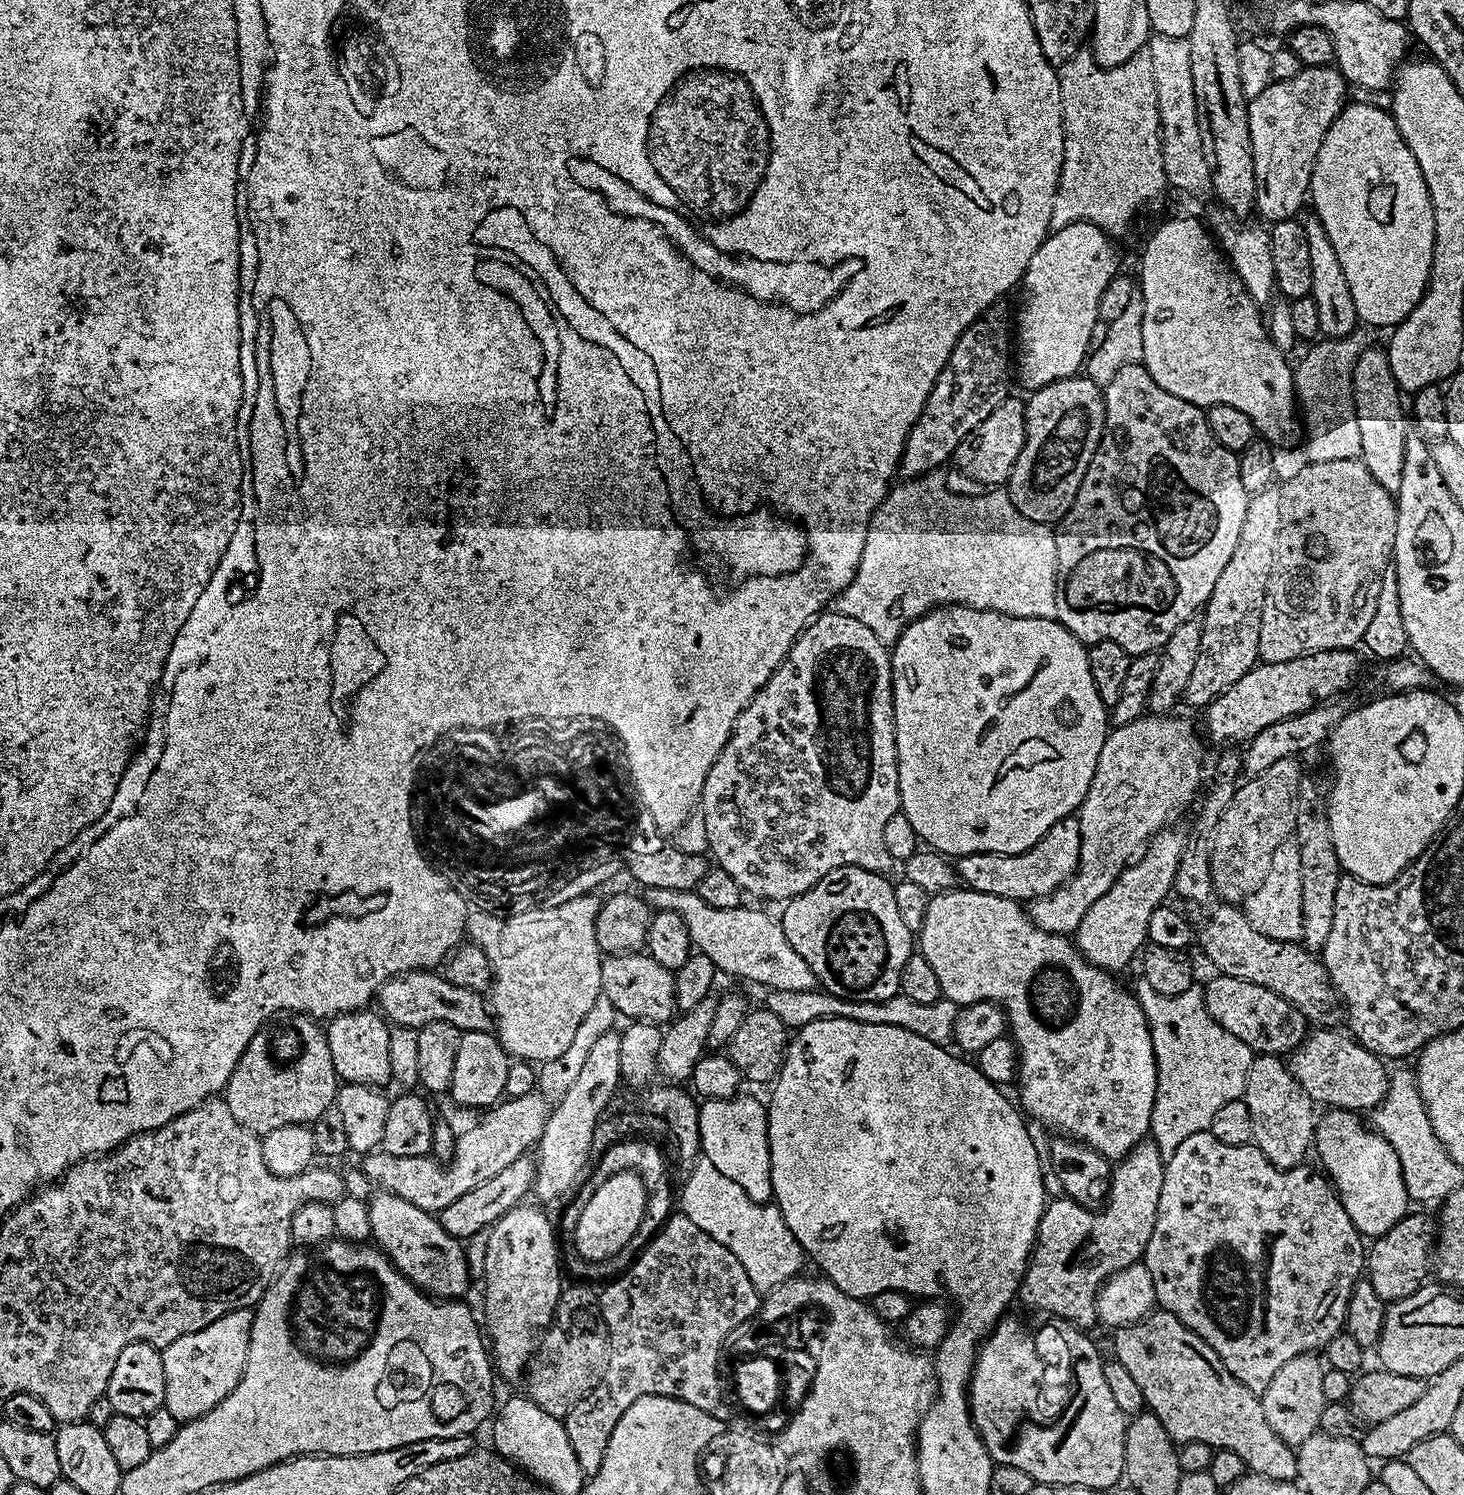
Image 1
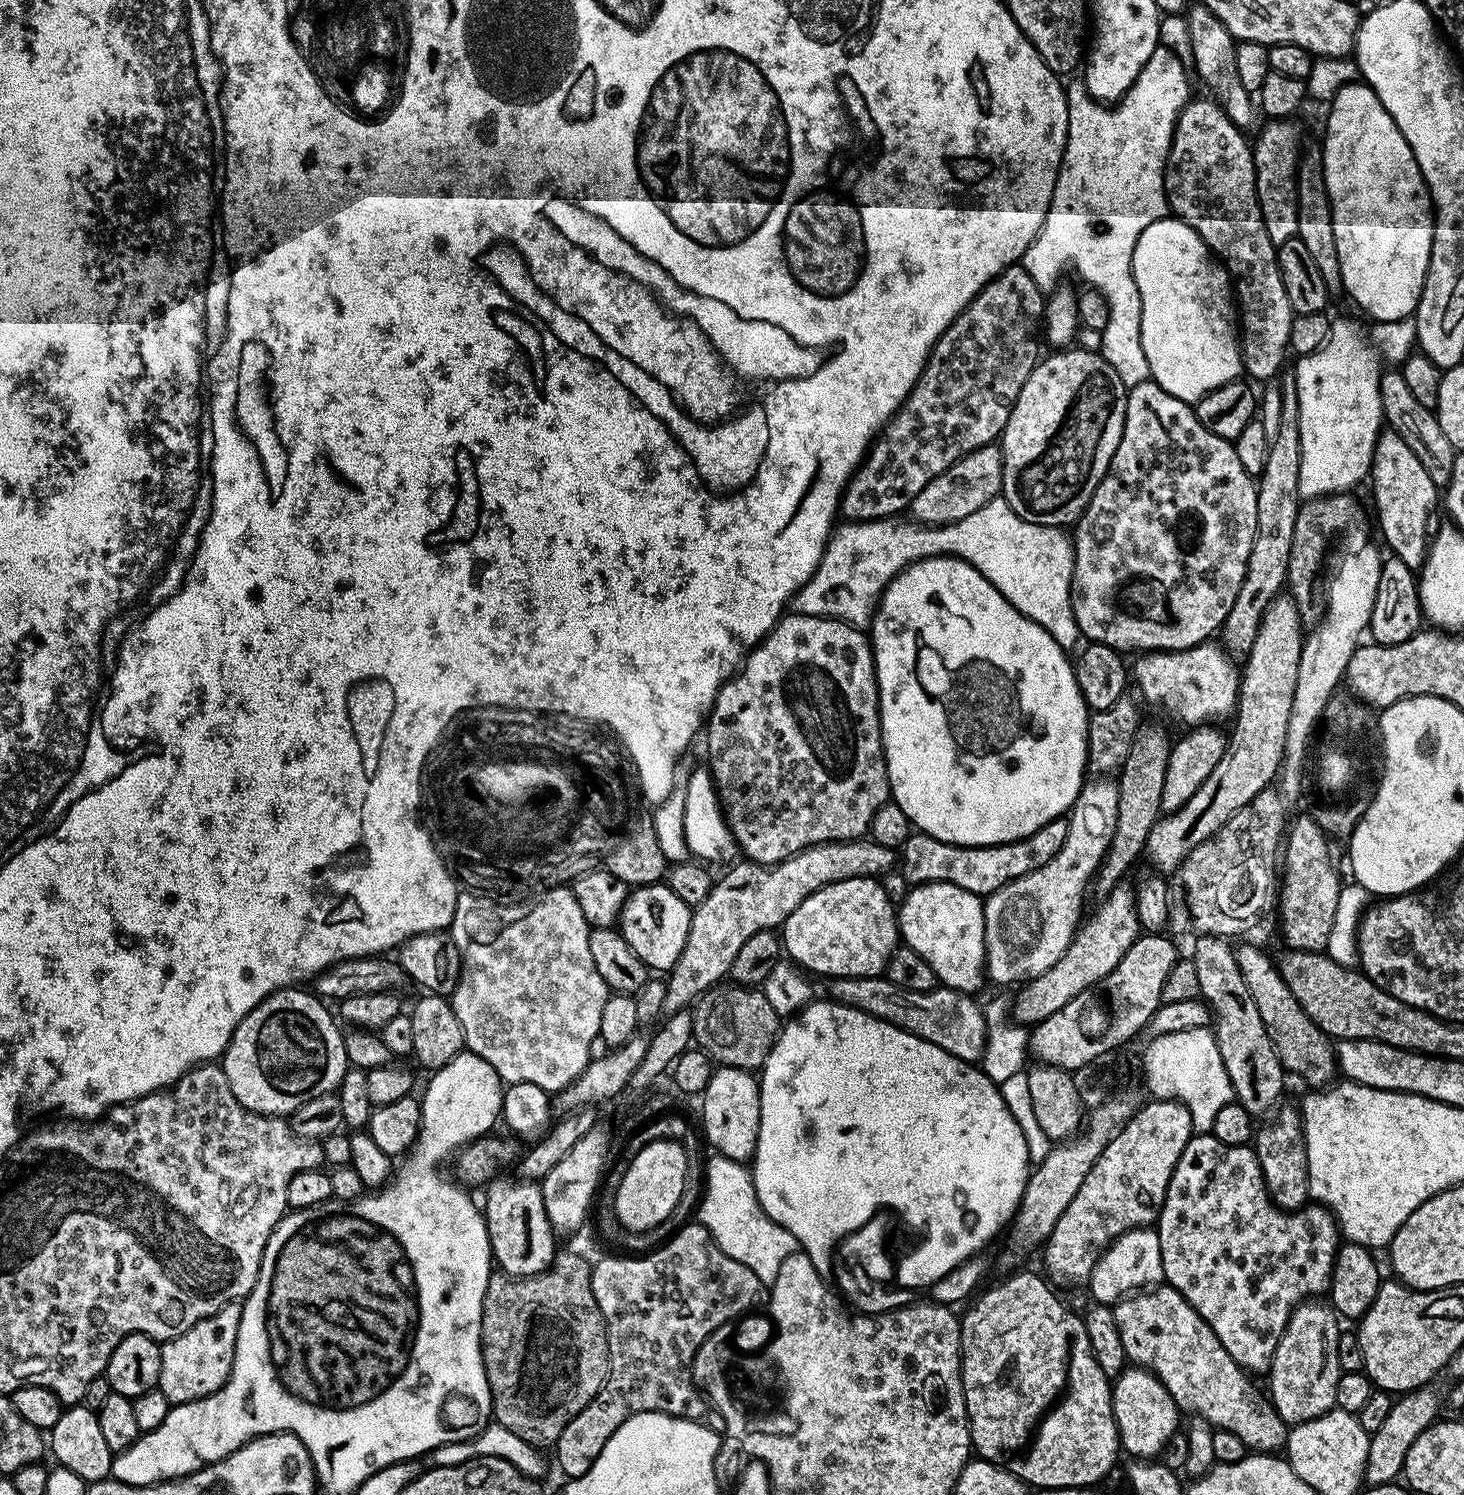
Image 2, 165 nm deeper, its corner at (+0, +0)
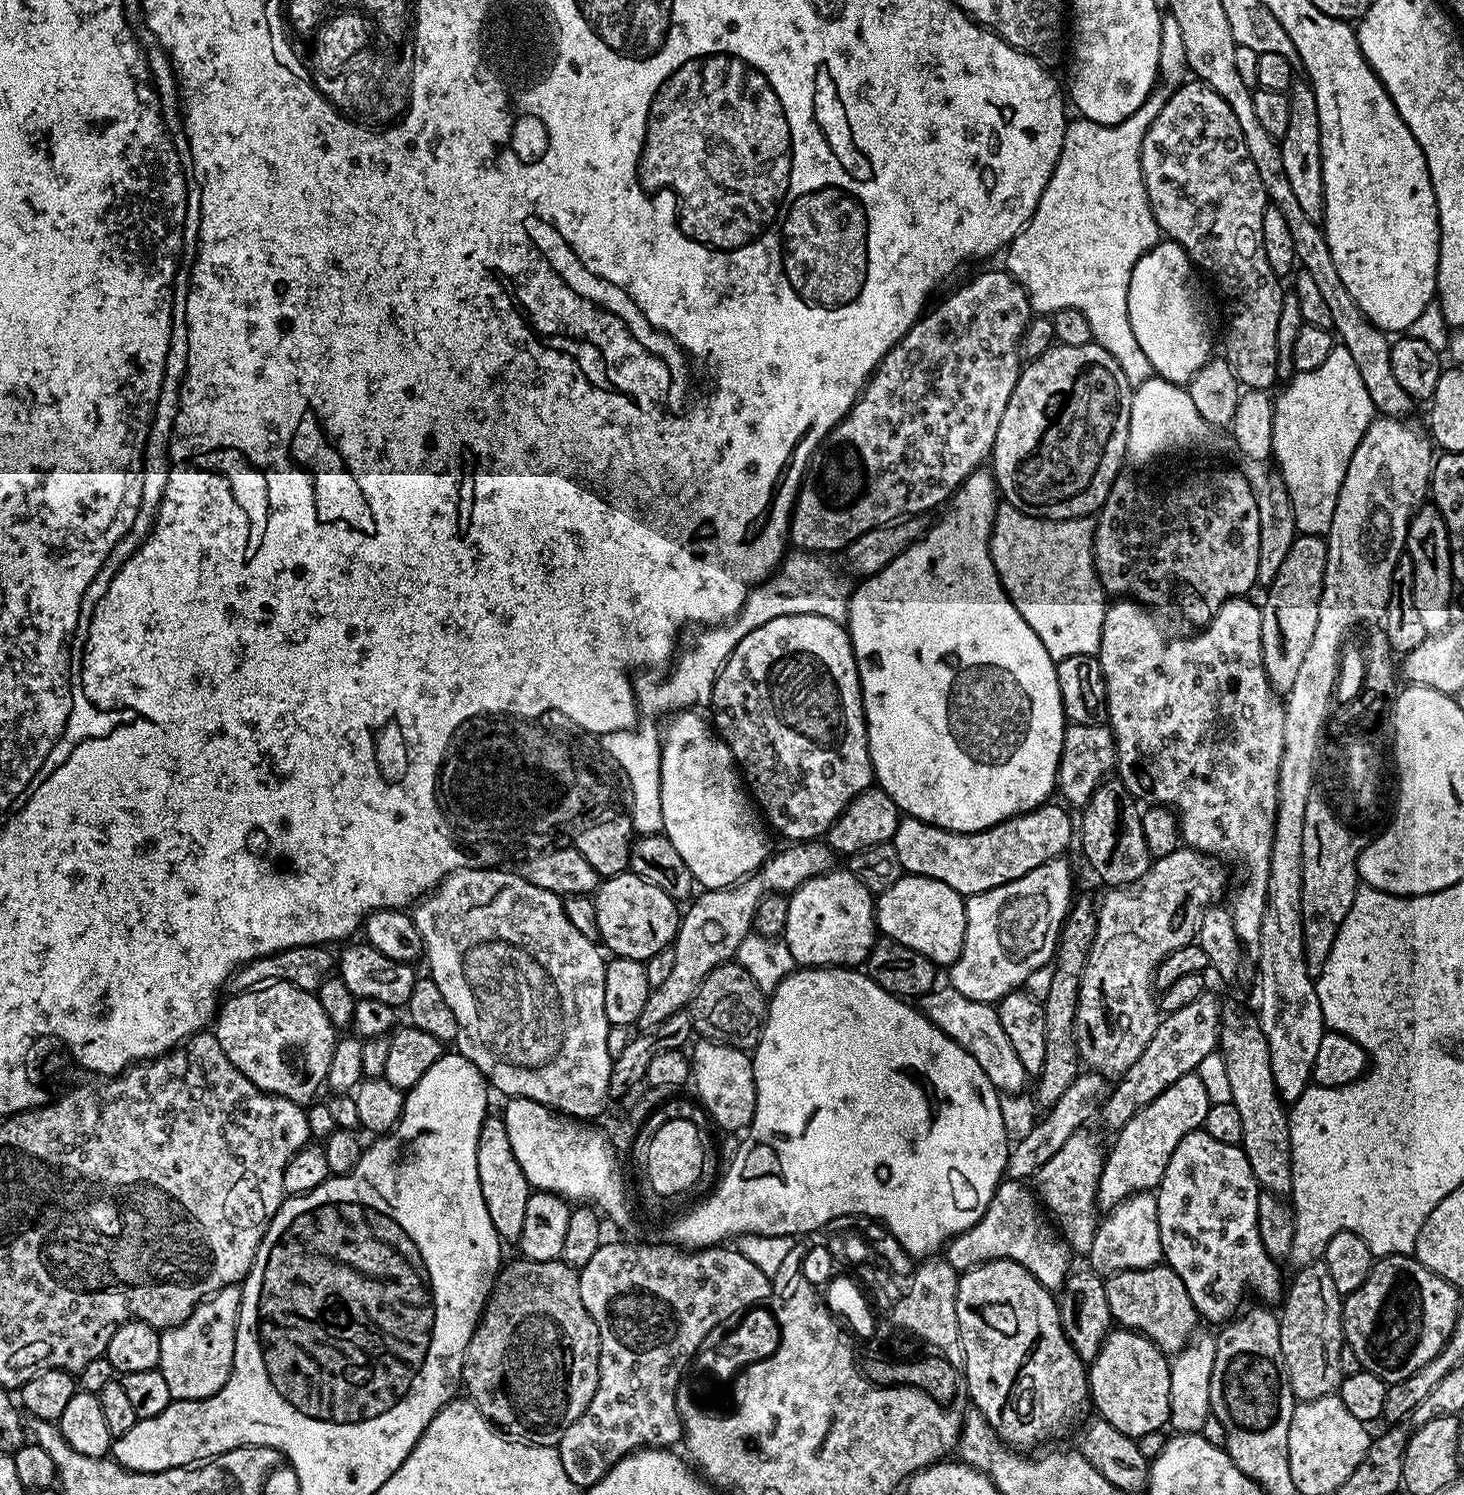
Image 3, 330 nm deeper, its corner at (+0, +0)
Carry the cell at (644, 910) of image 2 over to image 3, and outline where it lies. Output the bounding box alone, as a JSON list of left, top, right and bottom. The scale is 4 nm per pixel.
[594,870,681,962]

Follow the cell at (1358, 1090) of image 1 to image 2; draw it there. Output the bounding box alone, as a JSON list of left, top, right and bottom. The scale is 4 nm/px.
[1235,944,1338,1090]

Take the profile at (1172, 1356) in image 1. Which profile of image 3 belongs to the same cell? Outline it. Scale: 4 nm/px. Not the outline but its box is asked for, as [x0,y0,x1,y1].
[1104,1262,1198,1354]

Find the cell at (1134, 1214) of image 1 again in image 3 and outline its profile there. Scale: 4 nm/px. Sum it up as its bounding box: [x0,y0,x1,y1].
[1097,1074,1208,1210]

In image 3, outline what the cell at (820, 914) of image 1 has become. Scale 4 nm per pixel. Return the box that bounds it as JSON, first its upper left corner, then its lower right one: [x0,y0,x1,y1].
[782,870,878,968]

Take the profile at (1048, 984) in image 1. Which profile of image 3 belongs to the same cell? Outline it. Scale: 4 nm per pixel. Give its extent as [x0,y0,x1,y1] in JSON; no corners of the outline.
[875,874,966,966]

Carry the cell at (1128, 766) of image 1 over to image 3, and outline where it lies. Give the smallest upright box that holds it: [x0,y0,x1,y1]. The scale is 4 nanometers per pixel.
[947,858,1074,1005]

